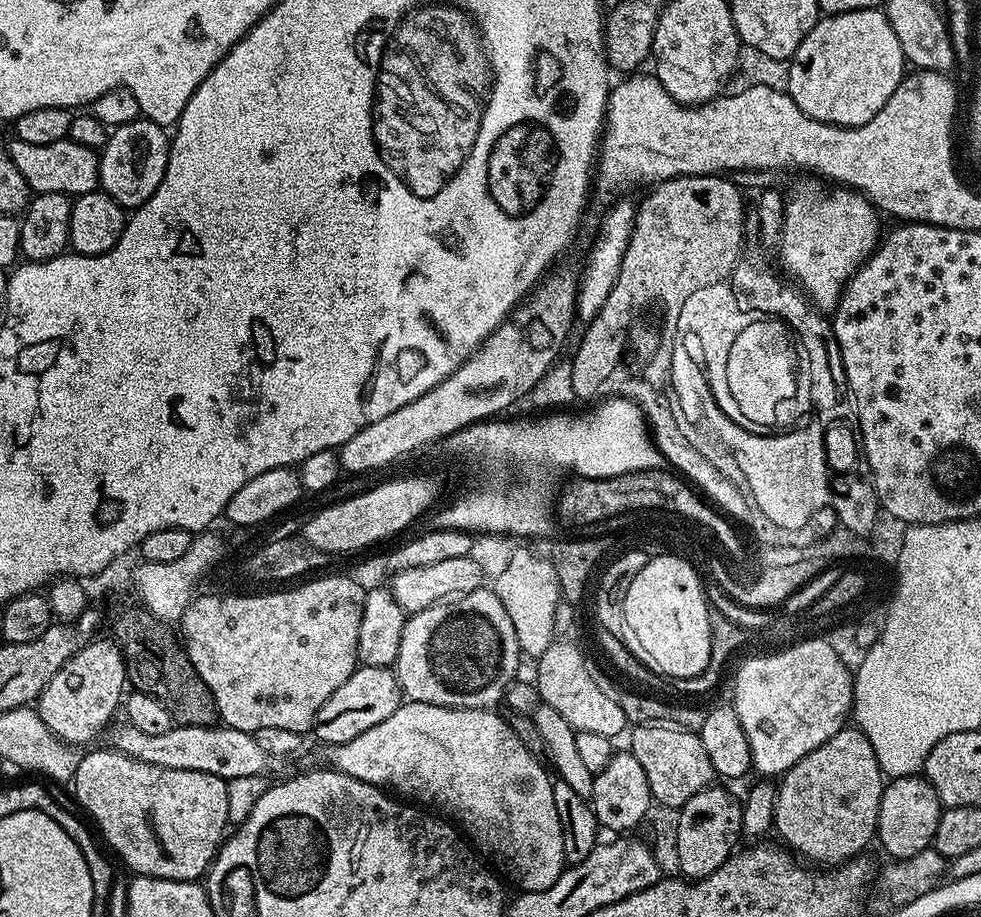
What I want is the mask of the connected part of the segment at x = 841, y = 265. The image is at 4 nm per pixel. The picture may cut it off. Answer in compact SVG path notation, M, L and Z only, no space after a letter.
M804 184L787 197L778 249L785 270L809 300L820 310L832 310L844 292L848 277L863 266L880 243L882 216L861 192L843 186L827 192L825 185L820 184Z

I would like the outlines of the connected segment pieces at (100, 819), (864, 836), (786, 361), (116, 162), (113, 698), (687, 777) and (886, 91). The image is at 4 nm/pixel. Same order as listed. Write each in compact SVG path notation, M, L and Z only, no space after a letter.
M105 746L97 752L85 751L81 755L75 784L77 802L96 819L109 846L133 868L133 873L196 882L203 872L211 869L226 836L224 827L228 828L230 824L227 816L227 780L214 774L202 774L198 770L166 770L166 766L138 762L124 752Z
M845 726L838 734L834 734L834 738L822 742L818 750L810 750L806 758L784 773L776 789L775 835L780 835L779 839L794 850L797 857L808 862L818 860L822 866L839 866L845 860L859 857L863 853L860 851L871 840L873 843L876 836L878 810L885 783L886 777L878 766L874 746L870 746L868 736L855 726Z
M753 319L736 332L726 354L724 384L740 414L732 421L751 432L770 434L793 427L812 405L807 387L798 384L800 353L795 335L783 320L765 319Z
M137 118L129 124L117 124L108 133L108 141L99 149L100 188L125 210L135 210L145 204L158 190L168 165L170 136L152 120Z
M112 638L100 639L93 639L79 648L40 692L38 711L42 722L46 722L58 739L73 746L88 746L84 744L90 743L111 722L126 692L124 656L120 653L120 645Z
M665 722L638 724L631 731L630 751L634 758L638 758L642 770L646 770L646 782L650 782L652 798L657 805L665 804L672 810L678 810L690 802L694 794L709 787L717 779L714 766L710 766L706 746L702 746L697 733Z
M880 8L825 15L802 38L802 46L798 46L787 68L786 91L798 110L818 122L840 124L843 128L870 122L890 102L890 94L898 90L906 75L902 46L898 46L898 37Z

